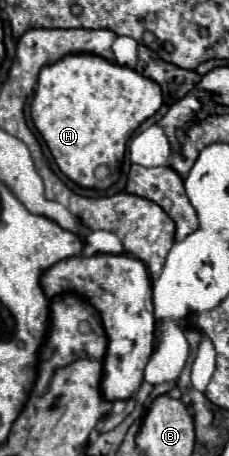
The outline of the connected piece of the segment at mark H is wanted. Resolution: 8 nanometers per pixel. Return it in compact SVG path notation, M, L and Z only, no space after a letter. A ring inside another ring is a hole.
M68 54L40 70L30 114L60 170L82 188L106 190L120 176L128 138L160 106L162 92L154 80L96 54ZM100 164L112 170L106 180L94 176Z

